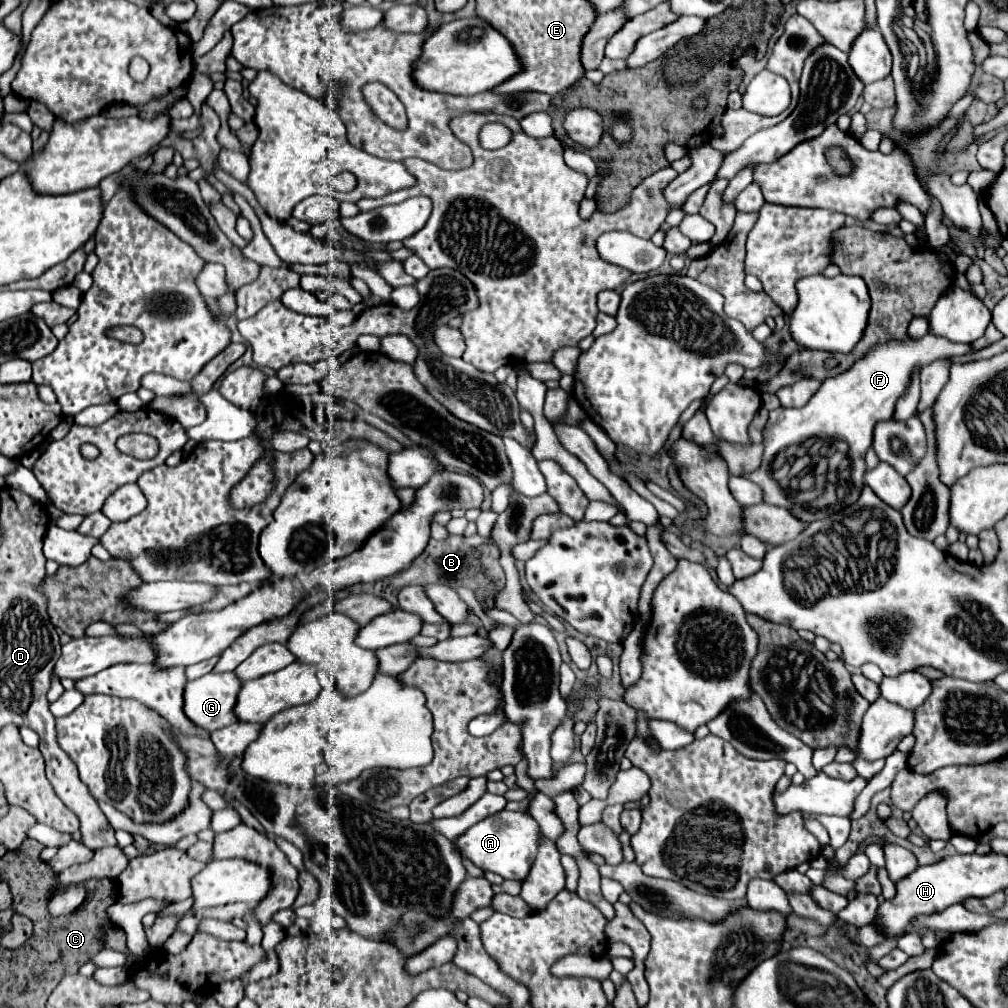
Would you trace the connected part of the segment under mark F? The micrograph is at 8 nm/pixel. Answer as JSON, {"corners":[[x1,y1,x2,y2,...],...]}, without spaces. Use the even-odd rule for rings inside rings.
{"corners":[[927,333,925,337,919,337,919,339,905,337,905,339,893,339,893,341,873,345,873,349,869,349,869,353,865,357,855,361,851,369,847,369,845,373,841,373,837,377,825,379,821,383,821,387,817,389,817,393,807,401,805,407,801,407,801,409,779,407,779,409,769,413,769,425,763,431,763,443,765,443,763,463,757,471,753,471,751,475,745,475,745,477,755,481,757,485,761,485,761,489,765,493,765,503,785,507,805,523,821,519,823,511,807,511,789,499,789,495,773,479,771,463,779,451,783,451,789,445,801,445,805,439,809,439,813,435,835,437,835,439,841,439,849,445,849,457,851,457,851,465,853,465,853,471,851,471,853,491,843,501,843,505,855,503,855,499,863,487,863,475,865,475,863,457,865,457,867,449,871,447,873,427,877,421,893,417,895,403,899,401,899,397,903,397,907,393,913,371,927,365,931,359,965,355,969,351,971,351,971,345,955,345,955,343,945,341,941,337,933,337,931,333]]}

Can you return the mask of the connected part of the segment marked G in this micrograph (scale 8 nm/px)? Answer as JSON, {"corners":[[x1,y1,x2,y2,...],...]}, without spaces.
{"corners":[[207,673,195,681,187,681,183,691,183,711,193,725,209,733,223,729,237,721,233,715,233,705,237,701,239,687,241,687,241,681,233,673]]}

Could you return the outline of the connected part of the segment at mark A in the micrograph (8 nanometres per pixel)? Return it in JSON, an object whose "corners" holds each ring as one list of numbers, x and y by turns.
{"corners":[[499,811,473,825,461,837,457,837,457,849,463,859,469,859,479,869,493,871,503,879,521,881,527,877,531,863,535,861,537,837,539,837,539,825,529,813]]}

